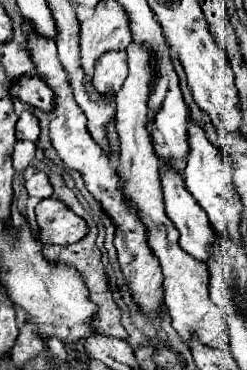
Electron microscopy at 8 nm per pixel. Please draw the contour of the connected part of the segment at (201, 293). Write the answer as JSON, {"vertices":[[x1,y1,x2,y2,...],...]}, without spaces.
{"vertices":[[138,44,128,46,128,66,130,74,122,86,122,90,116,94,116,126,120,134,120,162,118,162,118,176,122,178,120,190,128,198,130,206,138,212,142,224,148,232,148,246,154,252,154,256,160,260,162,274,164,274,164,290,166,290,166,310,172,318,174,330,182,336,182,342,188,344,190,332,194,332,202,344,228,350,226,346,226,326,222,322,222,312,210,302,210,272,208,266,194,260,190,254,186,254,178,244,178,230,170,222,170,218,164,212,164,194,162,194,162,182,160,182,160,162,150,146,150,136,146,132,146,94,150,92,150,54,148,50,142,50]]}

